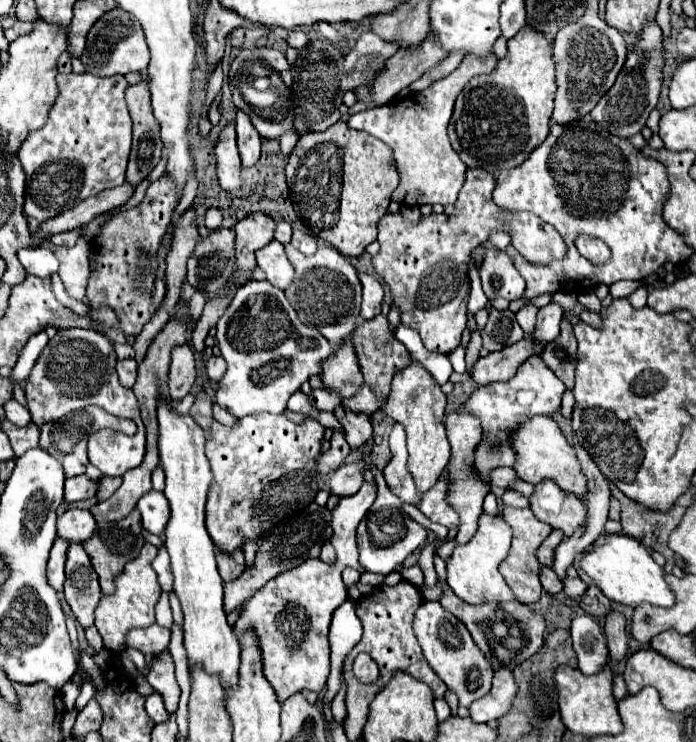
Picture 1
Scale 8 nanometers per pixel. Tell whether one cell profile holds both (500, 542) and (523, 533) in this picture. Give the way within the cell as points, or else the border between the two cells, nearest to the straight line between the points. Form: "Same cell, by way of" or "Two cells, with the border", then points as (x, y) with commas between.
Two cells, with the border (500, 514), (511, 526), (513, 538), (510, 551), (506, 559), (500, 564), (499, 571), (514, 595)

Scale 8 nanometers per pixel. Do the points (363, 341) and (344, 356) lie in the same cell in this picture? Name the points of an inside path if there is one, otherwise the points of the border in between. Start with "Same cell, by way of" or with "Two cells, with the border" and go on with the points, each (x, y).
Two cells, with the border (343, 401), (354, 396), (363, 382), (362, 373), (359, 371), (358, 359), (350, 339)

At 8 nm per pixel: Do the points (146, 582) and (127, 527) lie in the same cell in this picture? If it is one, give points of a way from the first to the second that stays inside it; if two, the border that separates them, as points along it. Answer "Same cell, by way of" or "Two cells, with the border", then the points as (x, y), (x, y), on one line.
Two cells, with the border (101, 595), (114, 594), (114, 580), (116, 576), (123, 572), (125, 565), (131, 559), (138, 557), (145, 543)

